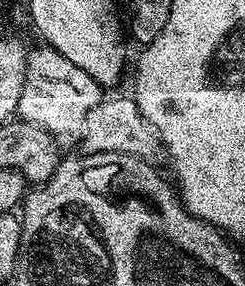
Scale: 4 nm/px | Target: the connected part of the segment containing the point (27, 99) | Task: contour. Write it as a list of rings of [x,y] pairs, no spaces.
[[[41,45],[29,52],[26,57],[24,89],[20,89],[17,114],[24,122],[40,126],[54,137],[77,132],[86,121],[86,115],[104,98],[103,88],[80,65],[72,65],[54,47]]]

